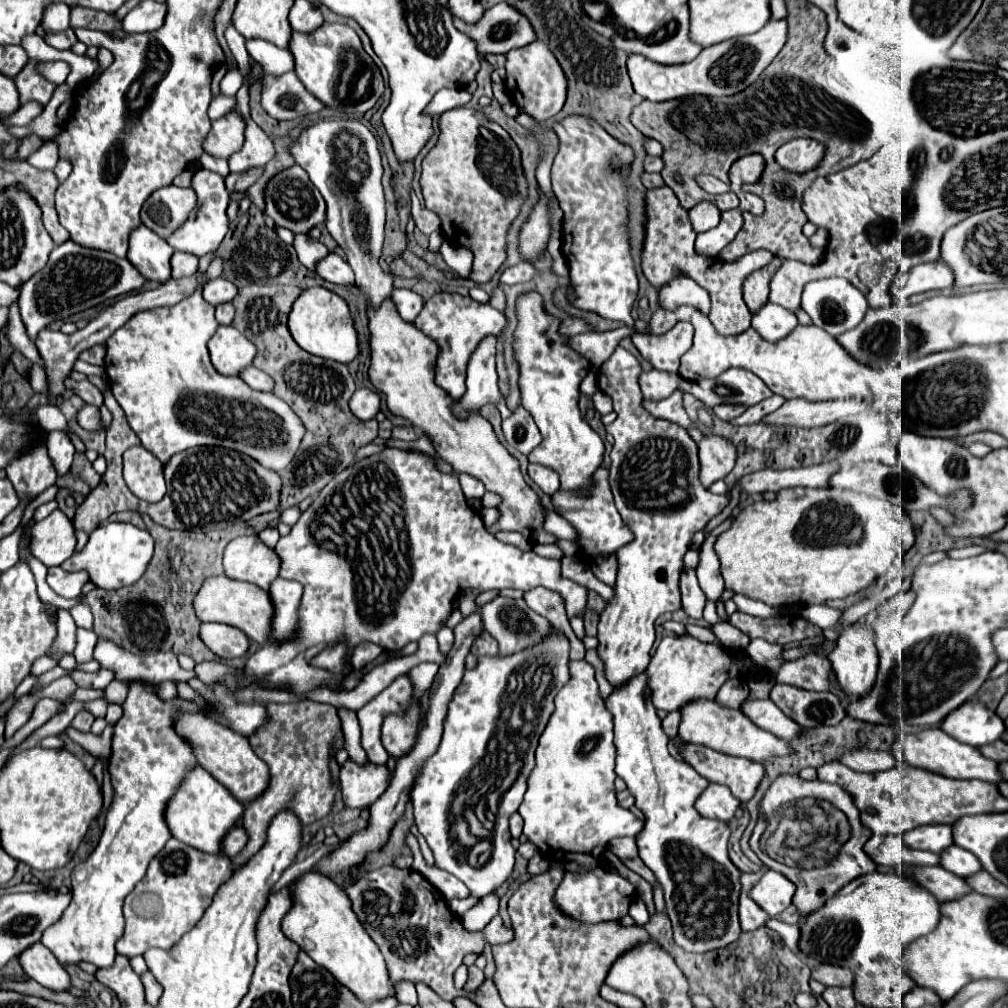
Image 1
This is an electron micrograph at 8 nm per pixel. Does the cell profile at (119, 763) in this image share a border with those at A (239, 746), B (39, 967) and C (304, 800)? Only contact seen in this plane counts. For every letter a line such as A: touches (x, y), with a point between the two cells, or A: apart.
A: touches (208, 718)
B: touches (53, 953)
C: touches (266, 723)

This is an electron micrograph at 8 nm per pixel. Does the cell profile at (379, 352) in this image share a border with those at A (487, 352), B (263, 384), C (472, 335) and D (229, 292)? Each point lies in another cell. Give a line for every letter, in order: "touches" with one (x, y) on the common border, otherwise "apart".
A: touches (459, 416)
B: apart
C: touches (435, 360)
D: apart

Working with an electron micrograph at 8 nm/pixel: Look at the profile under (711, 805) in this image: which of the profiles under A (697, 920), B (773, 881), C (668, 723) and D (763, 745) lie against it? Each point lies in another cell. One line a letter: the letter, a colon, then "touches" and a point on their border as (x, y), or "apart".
A: touches (704, 815)
B: apart
C: apart
D: apart

